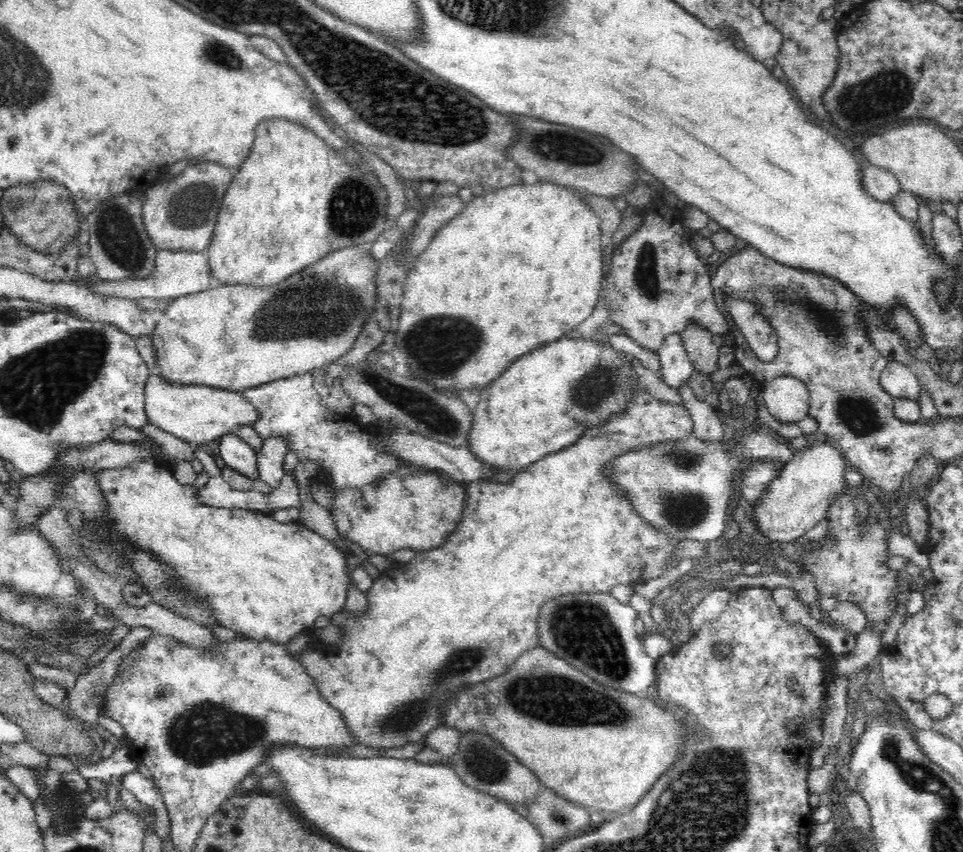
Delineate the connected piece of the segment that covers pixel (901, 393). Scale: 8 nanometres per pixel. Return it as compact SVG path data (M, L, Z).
M889 360L882 372L880 384L885 388L886 393L896 398L910 398L920 400L920 384L916 374L902 362Z

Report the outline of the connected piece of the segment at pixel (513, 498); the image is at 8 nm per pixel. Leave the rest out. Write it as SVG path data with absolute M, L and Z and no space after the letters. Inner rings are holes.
M638 386L636 396L628 402L628 409L619 413L612 413L606 420L588 428L574 444L563 448L561 451L553 452L542 460L537 460L528 466L525 471L511 474L510 478L474 481L464 484L466 491L466 508L462 511L462 518L456 524L456 528L449 534L448 538L438 547L427 551L420 551L407 563L395 562L388 569L381 572L379 577L373 580L371 588L366 592L368 597L368 610L364 614L349 614L340 610L338 614L330 616L331 624L343 628L345 636L336 647L320 646L320 652L314 651L314 646L308 646L302 650L298 660L304 669L314 677L314 683L318 685L322 697L331 707L342 713L350 733L354 735L354 743L364 746L379 747L382 750L404 746L407 743L422 742L426 745L425 734L441 724L442 704L446 704L461 690L464 685L476 684L483 680L500 676L507 671L510 665L520 662L523 654L530 649L538 647L538 616L544 606L544 602L566 596L566 594L582 594L582 592L603 592L610 594L610 590L618 584L640 584L647 580L656 580L668 570L674 570L678 561L672 557L678 542L682 539L672 537L654 526L650 526L646 520L642 520L626 494L612 486L612 481L604 477L604 466L608 460L622 456L628 450L636 448L648 448L652 444L666 443L667 441L686 441L693 436L693 422L688 409L683 404L668 404L656 400L648 390Z

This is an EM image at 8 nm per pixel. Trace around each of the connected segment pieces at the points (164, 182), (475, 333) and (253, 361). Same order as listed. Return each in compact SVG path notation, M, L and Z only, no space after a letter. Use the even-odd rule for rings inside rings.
M198 162L196 166L187 166L177 178L161 178L154 182L143 196L142 221L156 248L206 252L214 234L219 208L236 172L236 168Z
M538 181L533 185L514 184L496 190L486 188L480 195L466 204L466 208L454 216L444 228L434 236L434 240L428 244L426 250L418 255L407 274L402 291L402 304L404 312L399 312L398 328L394 329L391 336L395 343L406 356L410 366L412 379L432 384L440 393L452 392L463 389L484 390L496 378L514 364L520 356L542 347L548 340L558 340L562 336L575 330L580 322L587 320L596 308L600 286L605 280L604 262L602 261L602 243L607 237L601 230L601 222L598 215L589 208L581 199L580 192L572 186L562 186L555 182Z
M350 245L338 250L332 251L324 258L317 260L314 264L304 268L303 271L297 272L294 276L286 278L280 284L274 286L246 286L245 284L234 284L234 286L220 285L212 290L203 290L194 294L186 294L172 301L164 310L164 313L158 315L158 324L156 330L152 332L152 340L155 351L157 352L156 370L159 374L166 378L171 384L182 384L183 386L200 385L204 387L214 387L233 391L241 394L246 388L261 386L273 382L274 380L288 379L294 376L309 373L313 368L320 368L333 360L340 358L348 350L354 346L356 338L360 336L360 332L364 330L366 322L370 318L374 319L374 306L380 300L378 296L378 264L370 252L370 246Z

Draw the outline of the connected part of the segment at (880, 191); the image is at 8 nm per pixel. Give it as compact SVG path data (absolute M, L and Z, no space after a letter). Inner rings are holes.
M870 165L863 170L862 185L870 197L878 201L890 201L901 191L900 181L887 168Z

